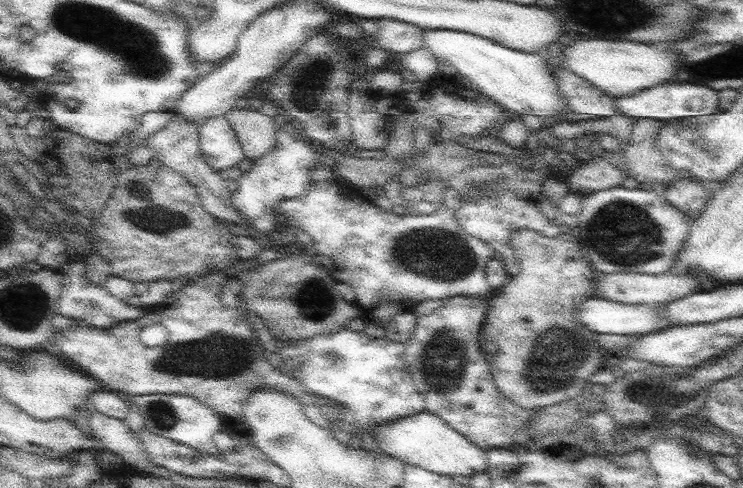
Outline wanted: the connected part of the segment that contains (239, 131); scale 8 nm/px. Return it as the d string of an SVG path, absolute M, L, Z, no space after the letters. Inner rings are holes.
M259 108L230 109L226 114L242 145L245 158L258 160L277 143L275 118L259 112Z

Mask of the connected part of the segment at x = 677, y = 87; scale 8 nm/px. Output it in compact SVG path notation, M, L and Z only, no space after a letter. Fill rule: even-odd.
M691 82L662 83L651 89L643 90L642 93L624 95L615 99L620 115L632 118L655 118L663 121L674 121L676 119L687 119L704 115L711 115L719 108L719 90L714 90L705 84Z

